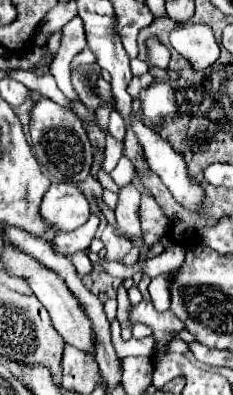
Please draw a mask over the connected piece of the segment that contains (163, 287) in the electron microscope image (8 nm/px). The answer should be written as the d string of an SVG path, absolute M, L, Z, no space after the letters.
M170 271L151 279L148 291L156 310L163 312L170 308L170 284L177 271Z

